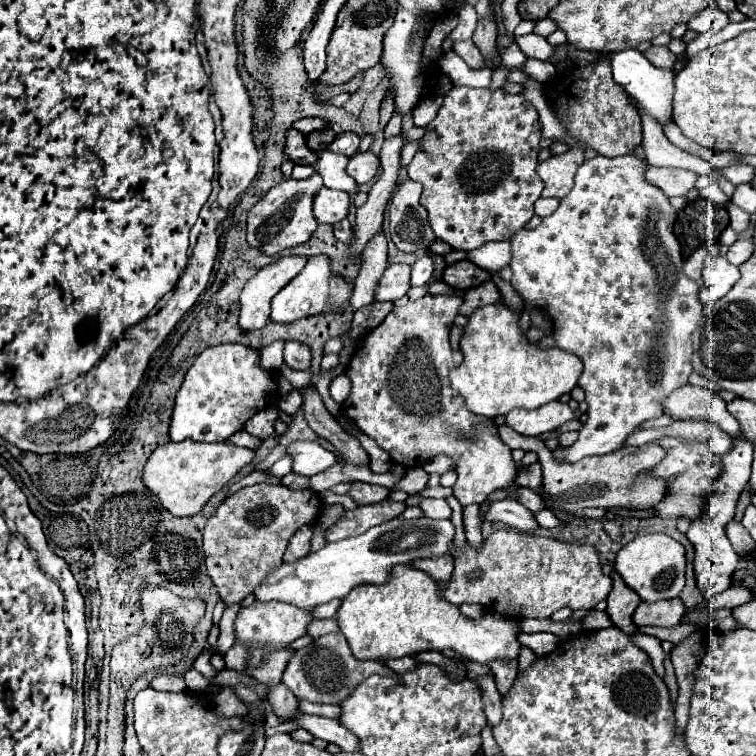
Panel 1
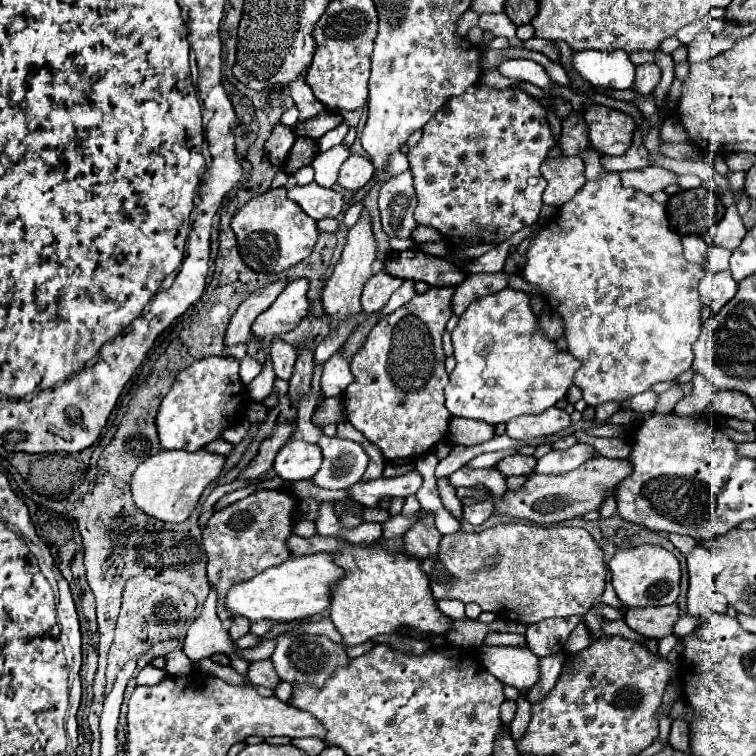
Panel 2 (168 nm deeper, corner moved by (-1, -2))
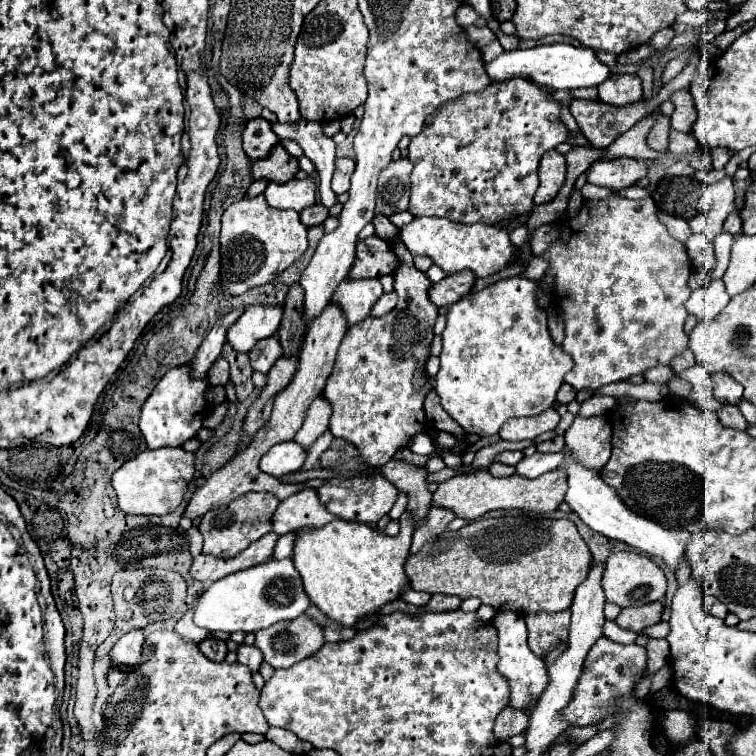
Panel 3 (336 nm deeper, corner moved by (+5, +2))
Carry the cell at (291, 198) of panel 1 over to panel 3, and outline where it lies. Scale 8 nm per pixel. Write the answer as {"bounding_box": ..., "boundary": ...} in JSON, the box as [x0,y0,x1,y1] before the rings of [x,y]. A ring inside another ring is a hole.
{"bounding_box":[216,195,308,295],"boundary":[[[264,195],[254,199],[240,199],[232,203],[222,215],[220,231],[220,279],[216,289],[224,295],[242,295],[252,287],[270,283],[286,267],[290,267],[308,247],[306,225],[300,223],[292,209],[280,211],[268,207]]]}

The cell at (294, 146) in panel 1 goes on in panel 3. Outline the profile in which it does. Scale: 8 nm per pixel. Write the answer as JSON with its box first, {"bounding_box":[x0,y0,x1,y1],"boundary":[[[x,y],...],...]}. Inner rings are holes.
{"bounding_box":[242,117,278,161],"boundary":[[[258,117],[258,119],[246,121],[246,127],[242,131],[242,149],[252,161],[268,155],[270,147],[274,147],[276,143],[278,143],[278,137],[274,135],[266,119]]]}

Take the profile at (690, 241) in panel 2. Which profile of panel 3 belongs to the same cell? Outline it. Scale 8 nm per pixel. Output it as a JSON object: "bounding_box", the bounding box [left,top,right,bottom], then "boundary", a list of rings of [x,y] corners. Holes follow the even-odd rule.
{"bounding_box":[658,211,690,241],"boundary":[[[658,211],[658,219],[666,225],[666,229],[668,229],[668,233],[674,237],[674,239],[678,239],[678,241],[686,241],[688,237],[690,237],[690,227],[688,227],[688,223],[684,221],[684,219],[680,219],[680,217],[674,217],[674,215],[668,215],[668,213],[662,213],[662,211]]]}

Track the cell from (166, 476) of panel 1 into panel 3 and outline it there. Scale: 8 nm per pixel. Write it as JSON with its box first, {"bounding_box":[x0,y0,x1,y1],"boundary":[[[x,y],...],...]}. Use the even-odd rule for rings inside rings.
{"bounding_box":[112,447,194,515],"boundary":[[[162,447],[154,451],[144,451],[134,459],[126,461],[114,475],[112,487],[118,495],[118,507],[132,515],[168,515],[172,513],[194,477],[194,453],[180,447]]]}

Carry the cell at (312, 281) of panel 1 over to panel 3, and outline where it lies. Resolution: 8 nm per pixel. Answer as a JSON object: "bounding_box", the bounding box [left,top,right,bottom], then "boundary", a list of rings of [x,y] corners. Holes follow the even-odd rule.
{"bounding_box":[228,307,282,353],"boundary":[[[246,307],[240,319],[228,329],[228,345],[238,351],[246,353],[250,351],[260,339],[266,339],[274,335],[280,327],[282,319],[282,307]]]}

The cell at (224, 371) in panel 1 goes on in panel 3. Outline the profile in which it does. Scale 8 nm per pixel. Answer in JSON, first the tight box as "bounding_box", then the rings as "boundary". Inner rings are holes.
{"bounding_box":[138,365,208,449],"boundary":[[[188,365],[170,369],[142,405],[138,427],[142,431],[148,449],[180,447],[184,441],[192,439],[202,427],[202,421],[208,415],[208,403],[204,401],[204,391],[208,383],[204,379],[192,379],[186,373]]]}

